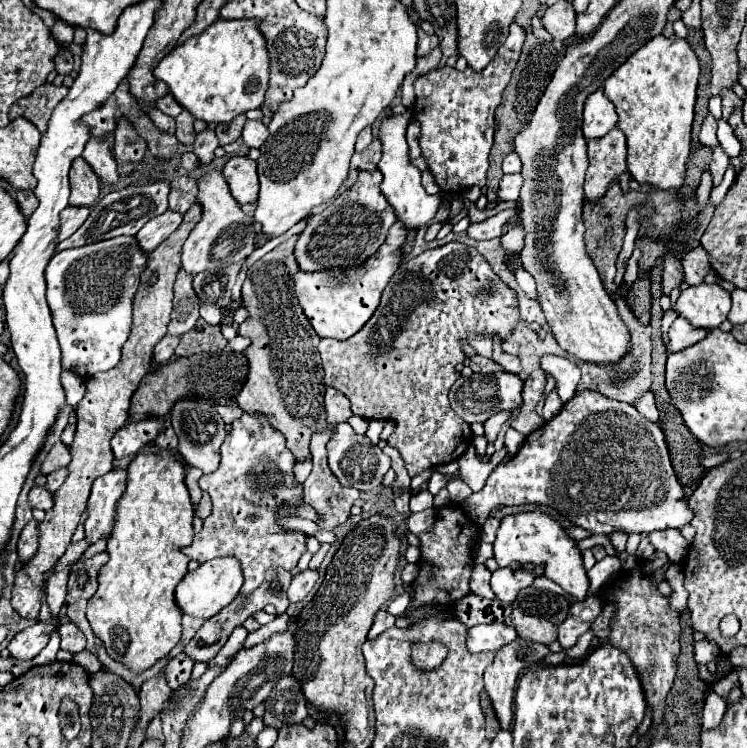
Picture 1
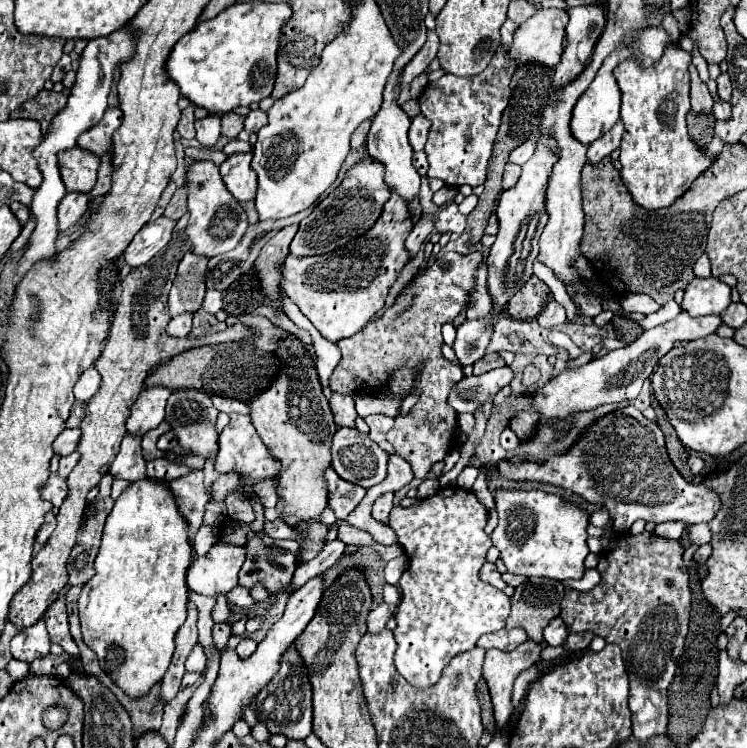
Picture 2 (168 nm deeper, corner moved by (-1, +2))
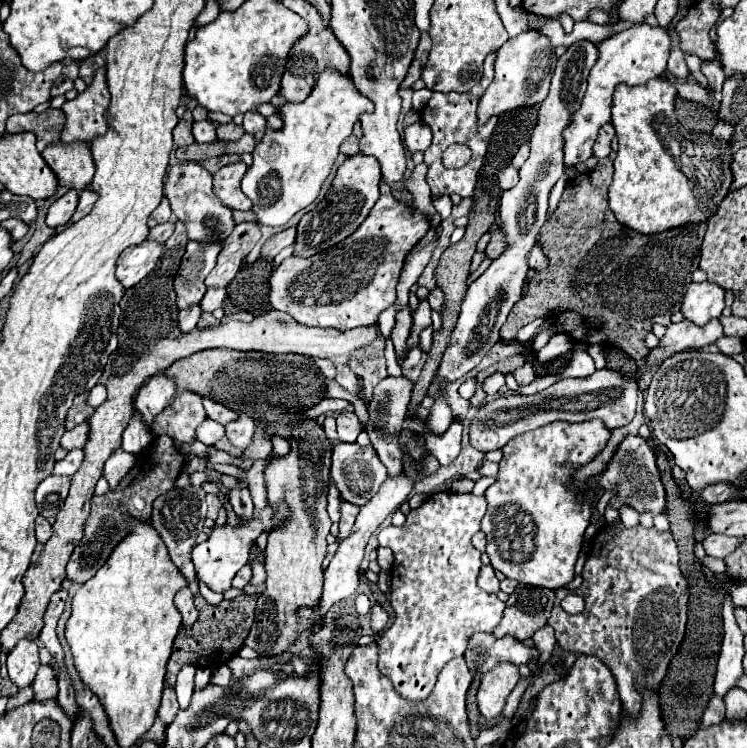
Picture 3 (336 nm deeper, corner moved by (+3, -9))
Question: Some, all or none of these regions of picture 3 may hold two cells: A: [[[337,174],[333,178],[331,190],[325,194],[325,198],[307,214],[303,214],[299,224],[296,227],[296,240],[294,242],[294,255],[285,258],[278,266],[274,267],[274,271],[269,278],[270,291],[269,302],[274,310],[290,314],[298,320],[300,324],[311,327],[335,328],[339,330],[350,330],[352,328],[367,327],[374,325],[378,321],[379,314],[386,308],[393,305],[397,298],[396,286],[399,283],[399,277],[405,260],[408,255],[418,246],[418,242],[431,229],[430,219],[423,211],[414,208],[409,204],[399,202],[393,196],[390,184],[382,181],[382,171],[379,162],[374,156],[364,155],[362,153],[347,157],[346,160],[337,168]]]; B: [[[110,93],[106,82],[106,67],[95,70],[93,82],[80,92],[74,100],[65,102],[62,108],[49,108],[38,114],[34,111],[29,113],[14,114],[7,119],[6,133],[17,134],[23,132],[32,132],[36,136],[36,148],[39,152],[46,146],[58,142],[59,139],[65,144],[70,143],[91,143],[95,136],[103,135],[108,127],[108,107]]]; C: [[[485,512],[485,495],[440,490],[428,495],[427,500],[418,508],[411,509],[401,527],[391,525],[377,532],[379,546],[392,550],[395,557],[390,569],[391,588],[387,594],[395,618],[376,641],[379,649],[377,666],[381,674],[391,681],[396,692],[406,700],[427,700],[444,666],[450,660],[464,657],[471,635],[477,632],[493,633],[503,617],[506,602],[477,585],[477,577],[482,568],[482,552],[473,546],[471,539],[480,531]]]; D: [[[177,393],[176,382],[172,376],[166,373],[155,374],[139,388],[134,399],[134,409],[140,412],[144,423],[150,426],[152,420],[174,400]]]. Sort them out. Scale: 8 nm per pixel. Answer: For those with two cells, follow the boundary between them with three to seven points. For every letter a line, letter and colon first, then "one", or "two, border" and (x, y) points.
A: two, border (382, 181), (378, 185), (378, 198), (356, 229), (344, 239), (312, 255), (294, 255)
B: two, border (60, 109), (65, 118), (60, 138)
C: one
D: one

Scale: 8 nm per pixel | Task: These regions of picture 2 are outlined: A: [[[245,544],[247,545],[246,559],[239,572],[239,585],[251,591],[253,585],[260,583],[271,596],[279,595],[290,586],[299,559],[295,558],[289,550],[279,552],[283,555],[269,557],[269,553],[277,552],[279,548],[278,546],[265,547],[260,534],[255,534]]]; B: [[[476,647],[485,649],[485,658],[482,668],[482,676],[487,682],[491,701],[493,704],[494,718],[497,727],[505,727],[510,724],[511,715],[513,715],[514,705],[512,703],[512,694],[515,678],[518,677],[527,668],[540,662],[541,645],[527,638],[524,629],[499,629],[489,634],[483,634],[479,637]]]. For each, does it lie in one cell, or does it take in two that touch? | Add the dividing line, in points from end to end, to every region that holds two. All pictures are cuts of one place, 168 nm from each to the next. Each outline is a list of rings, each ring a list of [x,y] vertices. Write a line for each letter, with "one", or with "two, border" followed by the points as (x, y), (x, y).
A: one
B: two, border (527, 639), (511, 650), (501, 650), (495, 647), (486, 650)

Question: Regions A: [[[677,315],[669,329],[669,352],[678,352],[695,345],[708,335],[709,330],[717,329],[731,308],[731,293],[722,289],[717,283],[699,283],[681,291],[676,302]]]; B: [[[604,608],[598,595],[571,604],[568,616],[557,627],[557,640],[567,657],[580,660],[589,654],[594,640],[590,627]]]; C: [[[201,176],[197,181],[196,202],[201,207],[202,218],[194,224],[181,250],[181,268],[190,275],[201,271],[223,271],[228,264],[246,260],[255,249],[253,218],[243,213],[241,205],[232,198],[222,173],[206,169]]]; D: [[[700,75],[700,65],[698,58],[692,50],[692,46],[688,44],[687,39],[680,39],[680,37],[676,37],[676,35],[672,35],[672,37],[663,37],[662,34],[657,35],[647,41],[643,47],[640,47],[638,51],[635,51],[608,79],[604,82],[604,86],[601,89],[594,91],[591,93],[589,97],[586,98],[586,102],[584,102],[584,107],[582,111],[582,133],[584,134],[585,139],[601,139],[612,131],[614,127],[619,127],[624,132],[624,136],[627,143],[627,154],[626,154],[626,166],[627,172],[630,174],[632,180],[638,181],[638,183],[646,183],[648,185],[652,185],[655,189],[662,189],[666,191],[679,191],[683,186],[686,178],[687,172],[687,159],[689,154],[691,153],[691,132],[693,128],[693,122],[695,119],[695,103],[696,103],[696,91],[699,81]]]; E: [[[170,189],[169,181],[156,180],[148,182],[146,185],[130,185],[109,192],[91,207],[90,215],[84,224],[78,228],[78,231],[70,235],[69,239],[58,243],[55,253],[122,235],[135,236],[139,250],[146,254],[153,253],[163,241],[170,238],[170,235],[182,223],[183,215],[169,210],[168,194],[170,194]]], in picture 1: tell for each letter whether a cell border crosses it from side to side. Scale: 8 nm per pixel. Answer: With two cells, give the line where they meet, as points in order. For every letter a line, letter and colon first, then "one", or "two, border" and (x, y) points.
A: two, border (678, 316), (684, 316), (695, 326), (708, 330)
B: two, border (589, 629), (570, 647), (563, 649)
C: one
D: two, border (603, 88), (603, 93), (615, 109), (617, 125)
E: two, border (168, 210), (150, 218), (135, 235)

